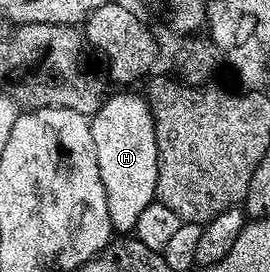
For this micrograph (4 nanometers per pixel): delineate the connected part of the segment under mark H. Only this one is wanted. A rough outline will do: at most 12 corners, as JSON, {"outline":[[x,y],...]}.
{"outline":[[115,91],[90,118],[112,230],[156,200],[146,96]]}

